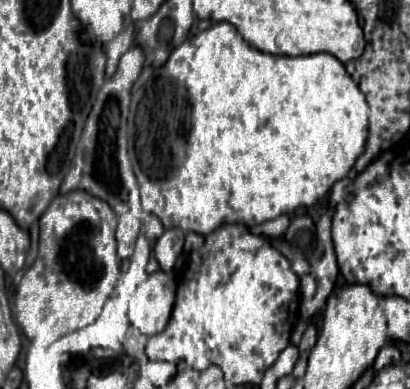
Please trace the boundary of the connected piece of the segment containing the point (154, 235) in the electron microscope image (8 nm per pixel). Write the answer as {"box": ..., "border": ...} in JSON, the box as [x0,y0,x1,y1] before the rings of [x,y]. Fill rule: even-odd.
{"box":[142,215,164,241],"border":[[[148,215],[142,221],[142,229],[144,229],[144,235],[148,237],[148,241],[156,241],[164,233],[164,227],[156,215]]]}

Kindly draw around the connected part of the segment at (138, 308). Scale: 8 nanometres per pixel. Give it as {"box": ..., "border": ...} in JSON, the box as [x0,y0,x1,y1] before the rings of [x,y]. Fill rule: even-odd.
{"box":[130,271,174,335],"border":[[[156,271],[148,275],[130,301],[130,323],[144,335],[164,331],[174,307],[174,289],[174,279],[168,273]]]}

